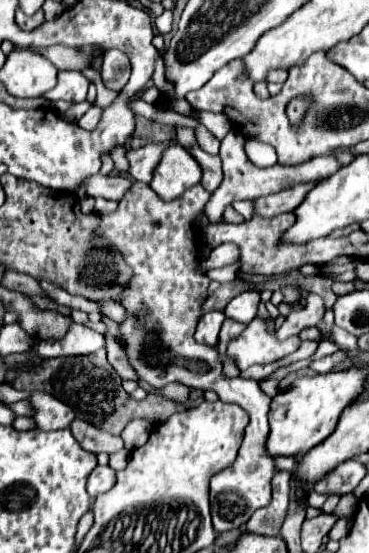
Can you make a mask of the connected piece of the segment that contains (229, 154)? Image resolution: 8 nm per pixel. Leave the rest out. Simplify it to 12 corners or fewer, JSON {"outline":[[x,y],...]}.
{"outline":[[230,129],[220,147],[224,179],[204,207],[222,223],[226,205],[258,199],[340,169],[330,157],[260,169]]}

